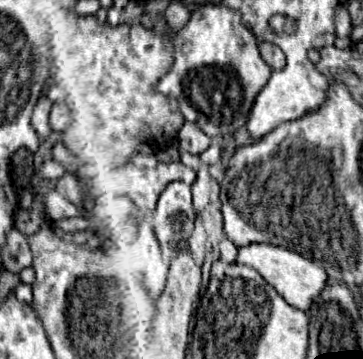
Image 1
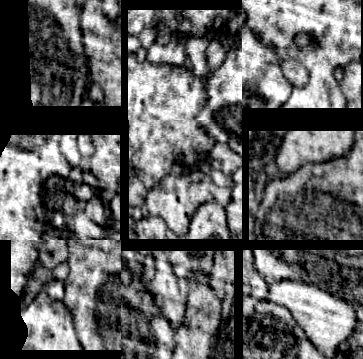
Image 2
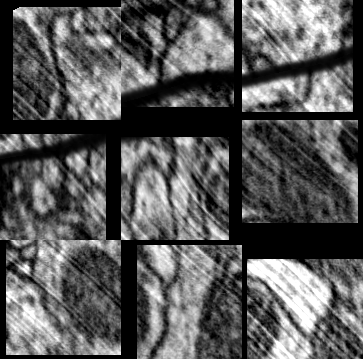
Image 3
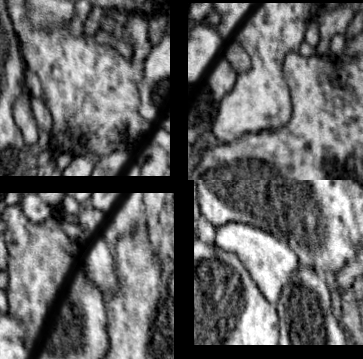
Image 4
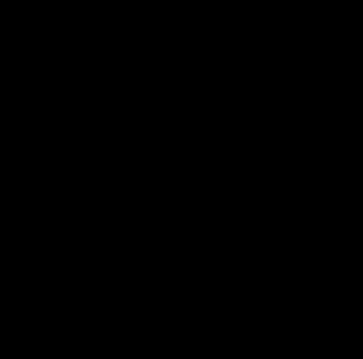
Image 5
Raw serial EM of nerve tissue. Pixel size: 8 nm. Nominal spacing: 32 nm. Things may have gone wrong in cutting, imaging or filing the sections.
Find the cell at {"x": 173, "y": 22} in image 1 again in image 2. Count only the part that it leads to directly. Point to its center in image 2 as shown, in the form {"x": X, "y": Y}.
{"x": 216, "y": 52}

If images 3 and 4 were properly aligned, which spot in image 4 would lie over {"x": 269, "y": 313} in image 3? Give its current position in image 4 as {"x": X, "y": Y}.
{"x": 239, "y": 286}

